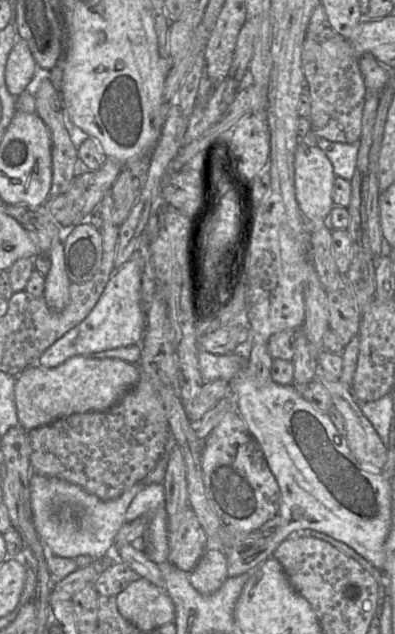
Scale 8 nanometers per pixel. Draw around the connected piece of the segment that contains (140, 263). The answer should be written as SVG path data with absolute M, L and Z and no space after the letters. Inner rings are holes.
M134 251L131 258L111 275L98 302L88 316L55 341L38 360L44 368L55 368L71 357L140 344L146 329L141 286L145 259Z

